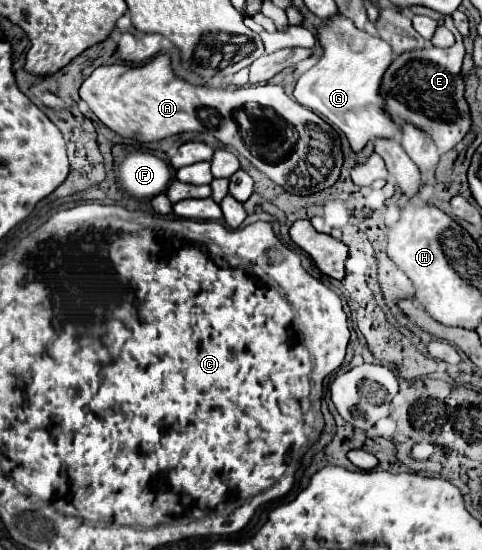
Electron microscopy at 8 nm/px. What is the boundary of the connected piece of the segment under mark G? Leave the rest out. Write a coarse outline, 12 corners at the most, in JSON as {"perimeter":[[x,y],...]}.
{"perimeter":[[345,16],[295,100],[339,126],[353,152],[401,126],[379,96],[391,46]]}

